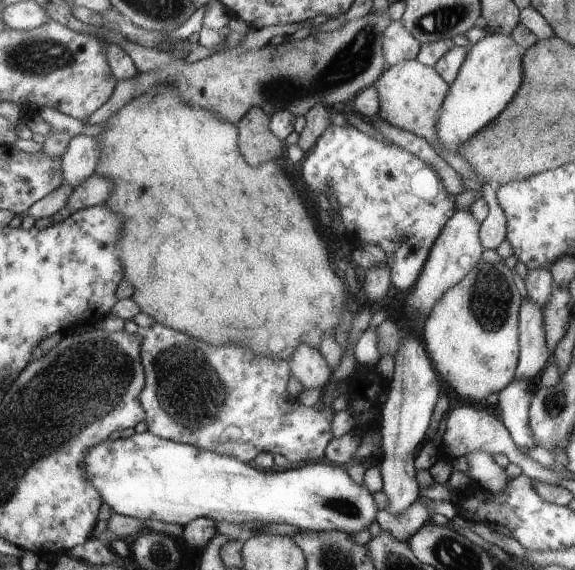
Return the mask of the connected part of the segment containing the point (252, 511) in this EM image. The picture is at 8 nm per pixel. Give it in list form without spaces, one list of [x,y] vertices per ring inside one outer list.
[[[150,432],[135,433],[128,438],[102,441],[94,445],[82,465],[84,477],[100,493],[102,501],[120,514],[134,519],[158,519],[184,527],[200,517],[226,523],[286,523],[302,530],[320,532],[340,531],[346,535],[368,529],[377,520],[378,509],[372,492],[365,485],[354,483],[348,472],[338,465],[308,463],[298,469],[286,469],[284,473],[264,473],[257,466],[250,467],[234,457],[226,457],[212,451],[202,451],[191,445],[184,445],[158,437]]]

